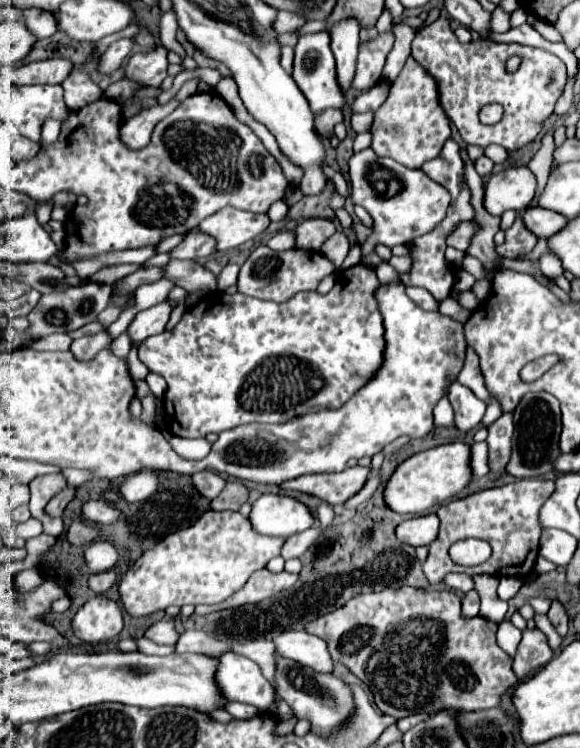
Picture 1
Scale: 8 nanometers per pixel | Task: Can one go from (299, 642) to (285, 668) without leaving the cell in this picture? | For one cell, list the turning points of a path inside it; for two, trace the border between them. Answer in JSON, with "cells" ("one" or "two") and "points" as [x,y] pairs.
{"cells":"two","points":[[275,651],[278,651],[286,658],[299,662],[302,666],[313,668],[316,672],[322,674],[334,672]]}

